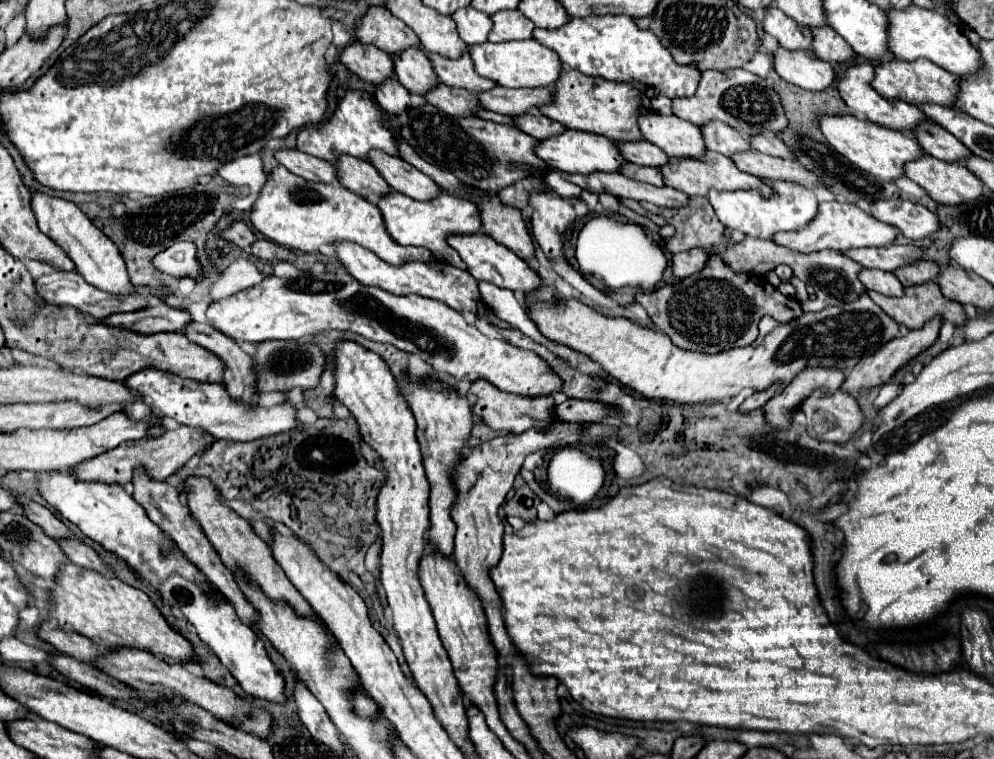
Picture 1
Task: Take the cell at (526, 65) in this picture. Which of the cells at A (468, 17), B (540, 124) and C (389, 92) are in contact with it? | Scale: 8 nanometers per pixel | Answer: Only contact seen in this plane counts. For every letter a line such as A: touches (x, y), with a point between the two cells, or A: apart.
A: touches (477, 43)
B: apart
C: apart

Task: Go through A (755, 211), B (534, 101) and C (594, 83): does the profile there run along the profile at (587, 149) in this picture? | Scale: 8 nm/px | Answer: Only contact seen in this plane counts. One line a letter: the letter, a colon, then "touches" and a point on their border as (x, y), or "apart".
A: apart
B: apart
C: touches (591, 133)

